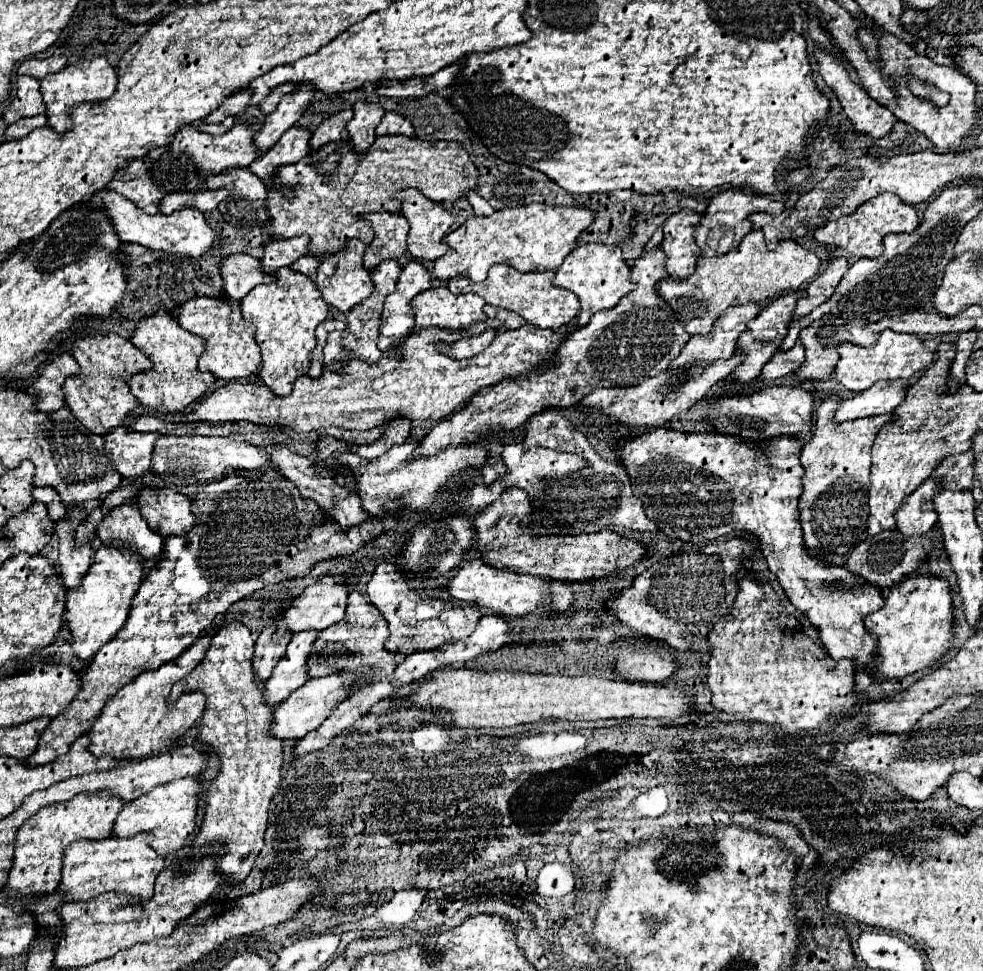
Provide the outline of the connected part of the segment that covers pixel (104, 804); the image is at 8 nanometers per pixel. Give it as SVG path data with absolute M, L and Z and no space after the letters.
M100 792L100 794L86 794L86 796L78 794L72 800L40 808L32 818L28 818L20 826L20 832L16 832L14 866L8 872L4 892L10 896L22 896L22 898L52 894L60 882L64 848L74 840L108 838L122 806L124 802L120 802L116 796L110 796L108 792Z

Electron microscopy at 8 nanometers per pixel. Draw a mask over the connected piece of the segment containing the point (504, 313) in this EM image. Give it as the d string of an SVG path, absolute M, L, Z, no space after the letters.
M484 306L484 312L490 316L490 318L496 318L496 320L500 320L502 324L502 330L512 330L512 328L520 328L522 324L526 324L518 314L514 314L512 310L500 310L500 308L492 308L492 306Z

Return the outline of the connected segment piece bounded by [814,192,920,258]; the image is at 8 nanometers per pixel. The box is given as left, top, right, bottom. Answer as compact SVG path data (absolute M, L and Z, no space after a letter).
M886 192L886 194L880 194L880 196L872 198L864 206L856 208L852 214L840 216L838 220L832 220L826 226L818 228L814 232L814 238L820 244L838 246L838 248L846 250L848 254L852 254L856 258L878 258L882 254L882 250L884 250L882 238L886 234L912 232L912 230L918 228L918 224L920 224L920 220L918 220L918 214L916 214L914 206L904 204L896 194Z

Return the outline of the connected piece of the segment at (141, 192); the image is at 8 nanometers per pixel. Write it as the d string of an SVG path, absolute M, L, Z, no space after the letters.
M132 162L128 168L118 170L108 188L132 200L146 214L158 214L160 200L168 194L162 186L156 186L156 182L152 182L152 170L144 168L144 162Z

